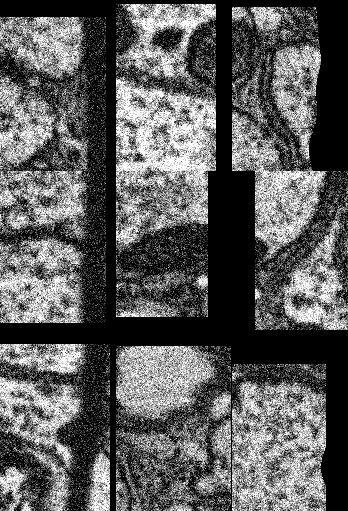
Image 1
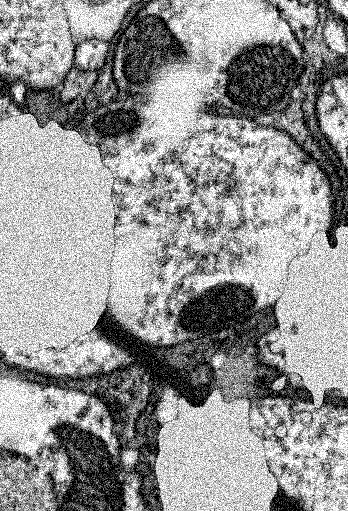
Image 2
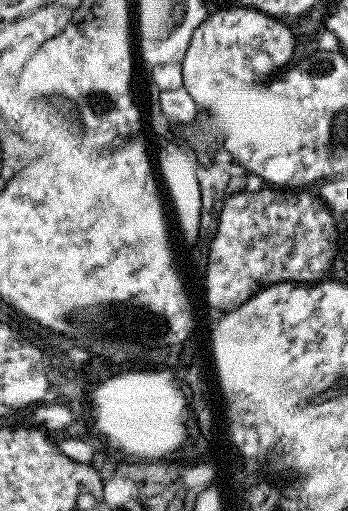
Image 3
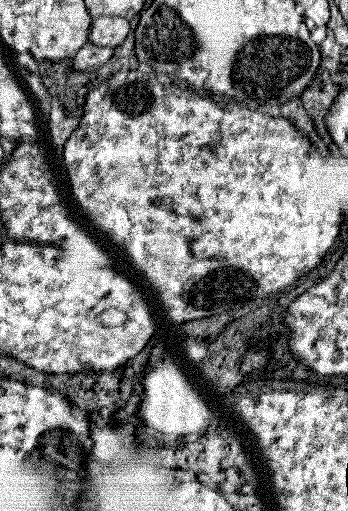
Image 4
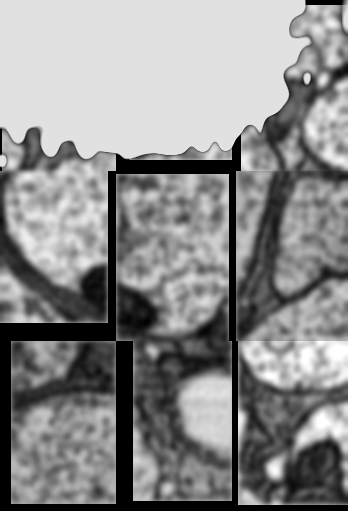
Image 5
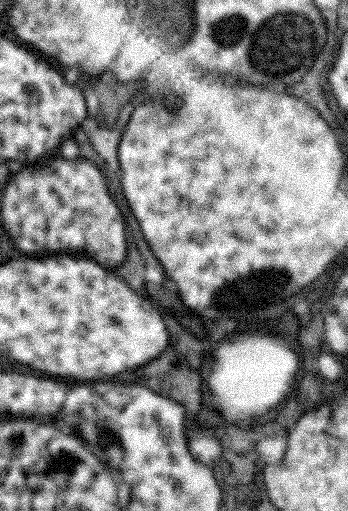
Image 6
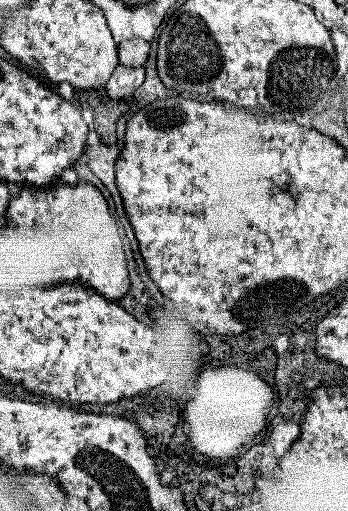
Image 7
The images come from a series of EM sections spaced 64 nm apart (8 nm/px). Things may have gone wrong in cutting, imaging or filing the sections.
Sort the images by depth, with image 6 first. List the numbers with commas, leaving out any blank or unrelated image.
6, 3, 1, 7, 2, 5, 4

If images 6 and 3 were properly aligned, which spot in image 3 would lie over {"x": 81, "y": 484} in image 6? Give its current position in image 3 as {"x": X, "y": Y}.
{"x": 262, "y": 499}

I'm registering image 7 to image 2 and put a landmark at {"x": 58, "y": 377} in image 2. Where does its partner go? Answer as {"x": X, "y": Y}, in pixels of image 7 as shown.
{"x": 82, "y": 407}

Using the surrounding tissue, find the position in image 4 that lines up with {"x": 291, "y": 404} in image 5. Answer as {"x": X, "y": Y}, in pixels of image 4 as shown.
{"x": 94, "y": 379}

